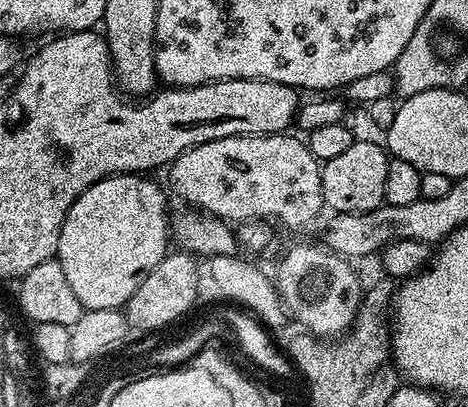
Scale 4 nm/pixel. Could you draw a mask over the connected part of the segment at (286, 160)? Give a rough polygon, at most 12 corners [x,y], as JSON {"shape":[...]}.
{"shape":[[292,133],[183,152],[168,185],[230,224],[305,226],[321,167]]}

